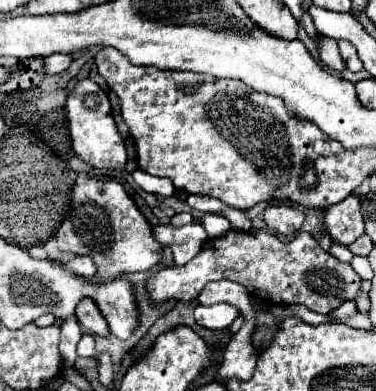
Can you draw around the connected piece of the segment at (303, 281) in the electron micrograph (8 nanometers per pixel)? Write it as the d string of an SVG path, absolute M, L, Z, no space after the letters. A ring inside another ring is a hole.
M230 229L218 239L208 239L200 253L186 265L166 267L146 279L146 293L154 305L170 299L192 301L204 289L204 283L230 279L246 287L246 291L272 305L304 305L316 313L330 313L344 301L356 299L360 277L350 267L326 253L310 233L298 233L292 241L280 241L276 235L258 229L256 233Z

